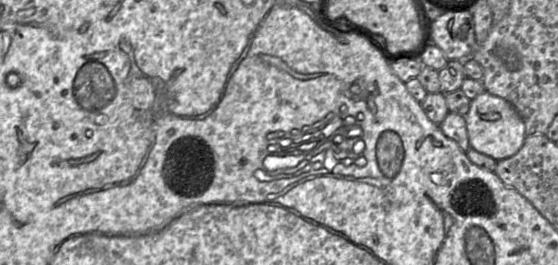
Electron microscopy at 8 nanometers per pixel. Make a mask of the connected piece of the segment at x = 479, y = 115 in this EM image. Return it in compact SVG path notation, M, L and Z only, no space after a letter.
M486 90L471 100L469 111L464 117L470 147L496 161L513 156L524 143L526 133L521 116L509 102Z

